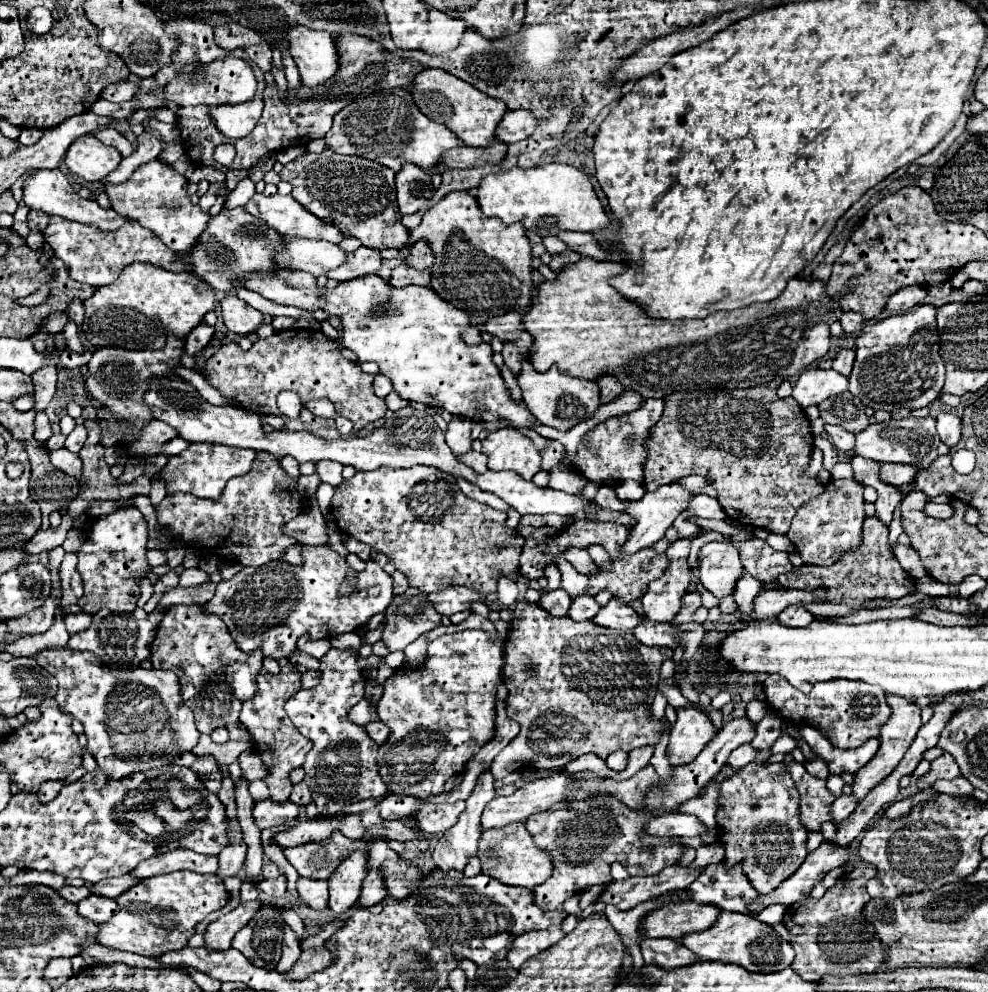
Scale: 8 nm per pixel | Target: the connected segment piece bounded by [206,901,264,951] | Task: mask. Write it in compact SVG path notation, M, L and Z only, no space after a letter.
M260 901L254 903L240 903L234 911L230 911L228 915L222 915L218 921L210 923L208 931L206 931L206 947L214 949L214 951L226 951L232 945L234 935L246 927L246 923L250 923L254 919L254 915L262 909L264 905Z

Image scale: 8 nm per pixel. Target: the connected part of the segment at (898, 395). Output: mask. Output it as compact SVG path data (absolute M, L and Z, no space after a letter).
M920 305L910 309L904 315L892 315L874 325L866 325L860 329L860 335L856 337L856 361L848 377L850 393L856 395L866 407L874 411L880 411L880 409L896 411L902 407L908 407L908 409L928 407L932 401L938 399L946 377L946 367L938 353L940 353L940 347L938 347L938 331L936 331L936 309L932 305Z

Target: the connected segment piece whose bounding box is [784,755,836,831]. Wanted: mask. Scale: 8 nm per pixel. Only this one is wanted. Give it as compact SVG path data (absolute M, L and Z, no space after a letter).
M792 755L784 759L796 789L800 791L800 819L808 831L820 831L824 821L830 821L830 803L834 803L834 795L826 789L826 779L818 779L808 775L802 763L794 761Z

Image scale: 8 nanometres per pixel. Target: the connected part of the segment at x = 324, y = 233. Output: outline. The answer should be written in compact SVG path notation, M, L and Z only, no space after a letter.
M256 193L246 205L244 211L262 219L268 227L276 229L284 237L308 237L324 239L330 243L340 243L342 233L332 223L320 223L310 211L306 211L292 195L272 195L266 197Z

